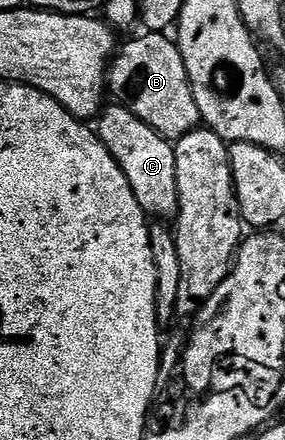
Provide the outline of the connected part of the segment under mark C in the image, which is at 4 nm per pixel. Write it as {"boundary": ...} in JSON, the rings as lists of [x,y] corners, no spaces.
{"boundary":[[[116,103],[106,104],[102,108],[95,121],[95,132],[107,147],[107,151],[111,151],[115,163],[119,163],[123,175],[127,175],[127,183],[131,183],[131,191],[135,191],[135,199],[139,199],[139,207],[143,207],[146,215],[150,218],[176,218],[174,142],[161,137],[154,129],[147,127],[143,119],[131,115],[131,111]]]}

